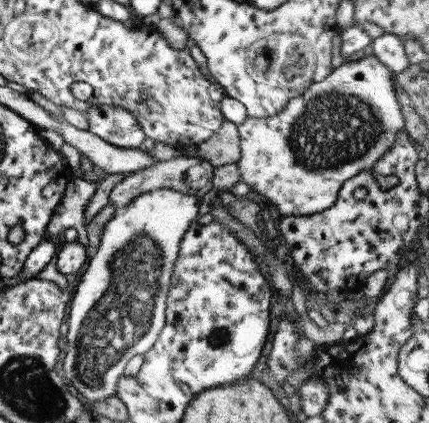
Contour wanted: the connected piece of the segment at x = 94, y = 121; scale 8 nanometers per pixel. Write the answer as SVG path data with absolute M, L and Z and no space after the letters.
M90 106L85 111L87 131L123 149L138 149L145 139L138 120L120 106Z

